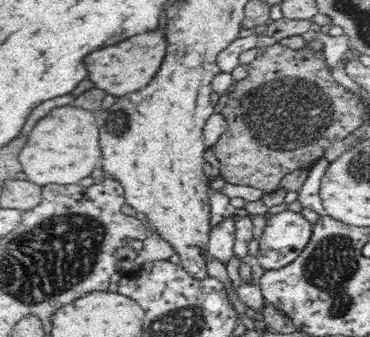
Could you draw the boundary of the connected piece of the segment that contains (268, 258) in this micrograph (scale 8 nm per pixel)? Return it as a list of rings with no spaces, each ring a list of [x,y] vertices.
[[[284,210],[272,215],[260,238],[256,263],[274,271],[290,265],[308,248],[314,236],[314,224],[301,212]]]

